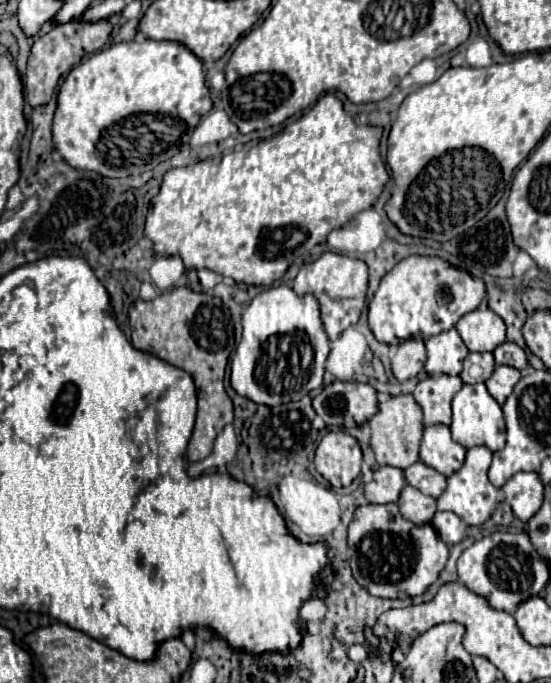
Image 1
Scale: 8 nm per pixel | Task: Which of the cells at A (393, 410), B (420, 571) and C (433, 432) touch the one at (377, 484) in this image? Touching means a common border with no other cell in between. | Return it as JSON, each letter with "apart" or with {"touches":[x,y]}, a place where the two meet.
{"A":{"touches":[393,465]},"B":{"touches":[382,503]},"C":"apart"}

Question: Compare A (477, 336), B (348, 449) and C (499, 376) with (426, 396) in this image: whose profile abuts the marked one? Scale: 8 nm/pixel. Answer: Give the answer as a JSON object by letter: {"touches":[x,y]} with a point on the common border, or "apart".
{"A":"apart","B":"apart","C":"apart"}

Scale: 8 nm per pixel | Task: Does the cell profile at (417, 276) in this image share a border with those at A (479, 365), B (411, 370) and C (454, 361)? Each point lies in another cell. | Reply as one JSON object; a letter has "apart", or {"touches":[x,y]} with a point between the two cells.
{"A":"apart","B":{"touches":[411,338]},"C":{"touches":[439,333]}}

